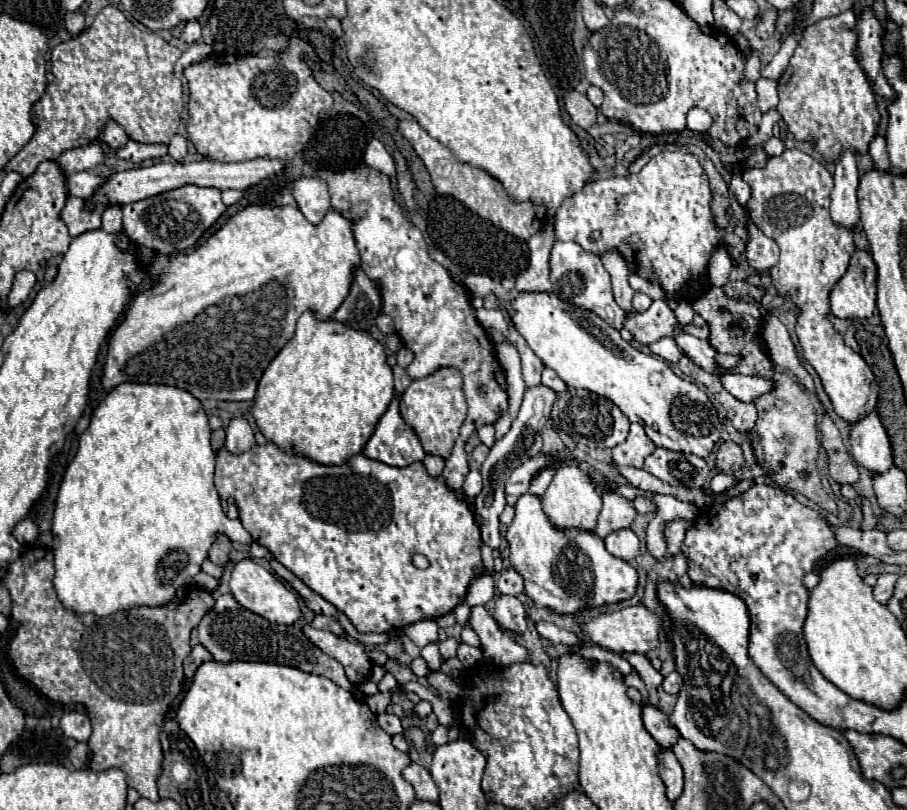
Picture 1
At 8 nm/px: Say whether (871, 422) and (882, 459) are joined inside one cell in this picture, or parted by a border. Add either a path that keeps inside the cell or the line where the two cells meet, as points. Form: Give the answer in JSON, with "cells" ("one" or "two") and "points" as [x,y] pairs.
{"cells":"one","points":[[876,441]]}

